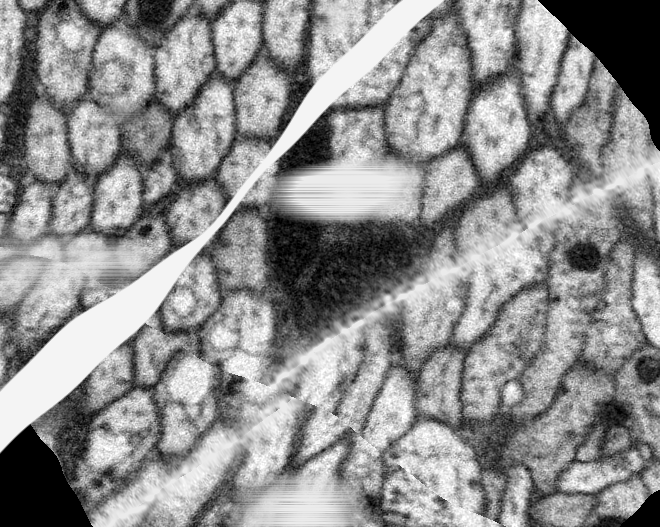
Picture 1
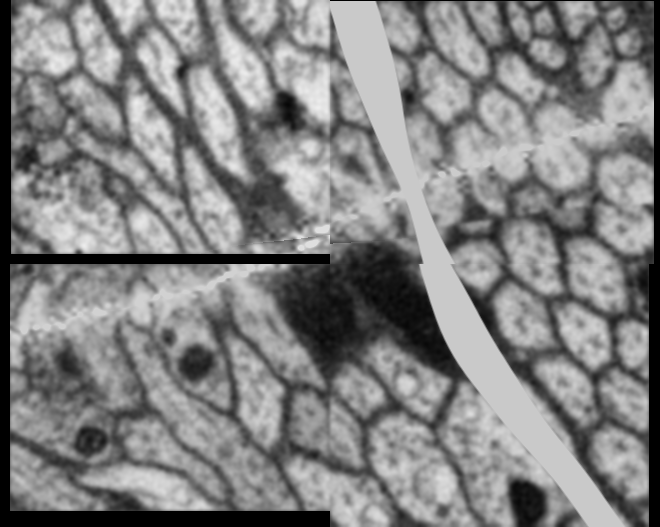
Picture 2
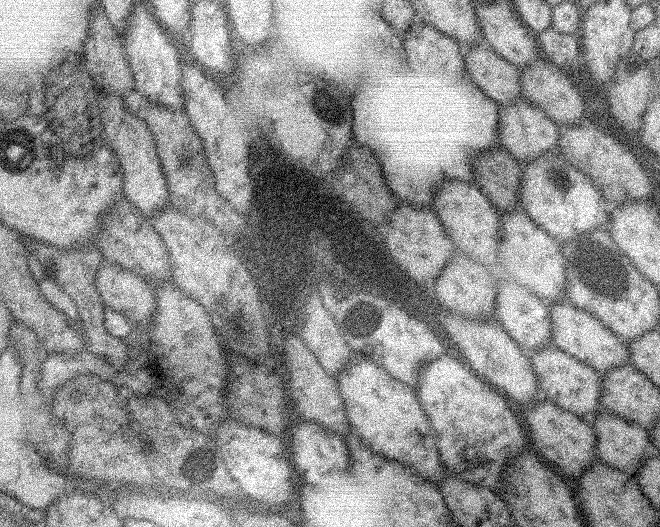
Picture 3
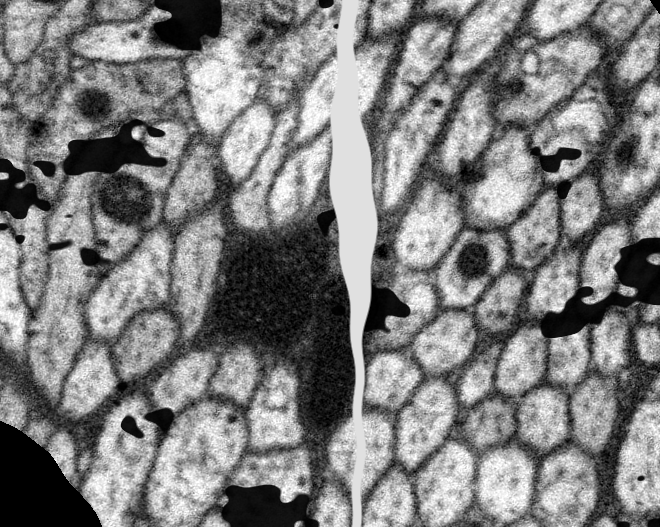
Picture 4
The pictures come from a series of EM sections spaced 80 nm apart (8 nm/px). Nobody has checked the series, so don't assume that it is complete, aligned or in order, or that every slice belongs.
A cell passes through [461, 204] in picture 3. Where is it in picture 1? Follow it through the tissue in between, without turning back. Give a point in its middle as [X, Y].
[201, 137]

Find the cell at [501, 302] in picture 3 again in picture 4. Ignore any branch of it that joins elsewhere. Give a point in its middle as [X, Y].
[391, 511]

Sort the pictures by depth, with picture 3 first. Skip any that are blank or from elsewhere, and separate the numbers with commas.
3, 1, 2, 4

